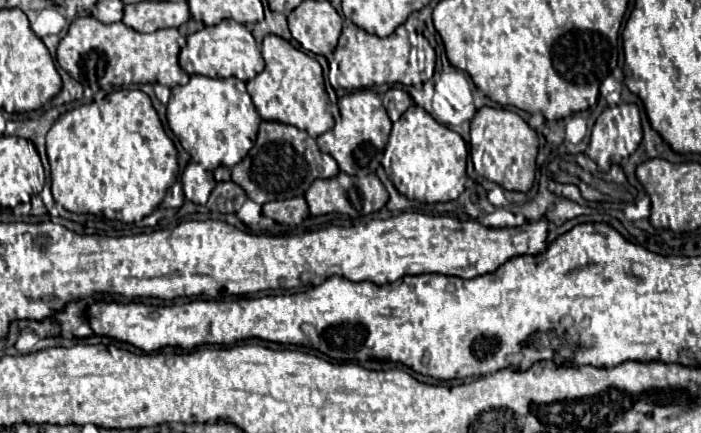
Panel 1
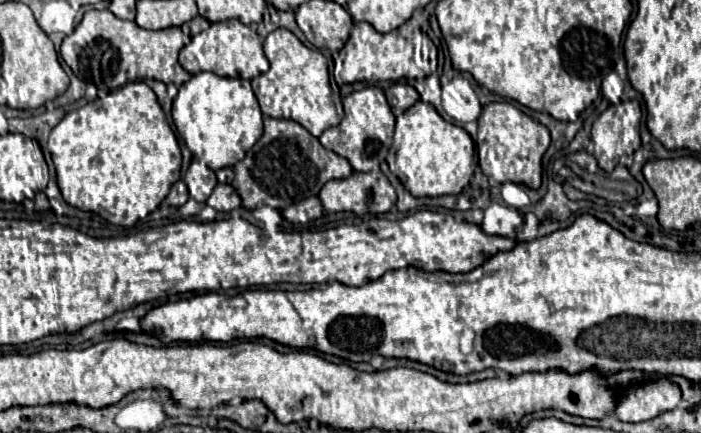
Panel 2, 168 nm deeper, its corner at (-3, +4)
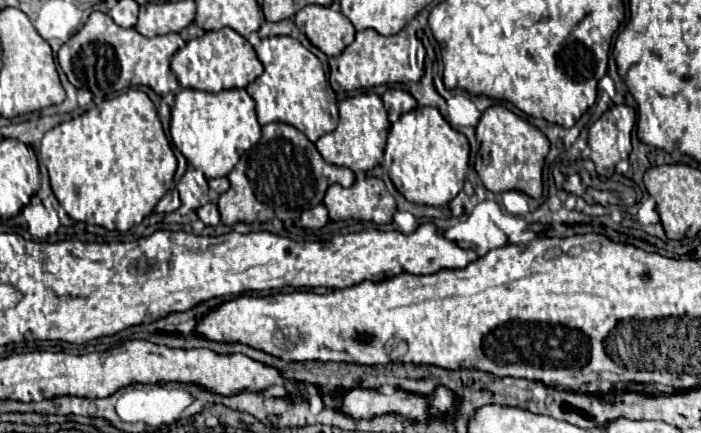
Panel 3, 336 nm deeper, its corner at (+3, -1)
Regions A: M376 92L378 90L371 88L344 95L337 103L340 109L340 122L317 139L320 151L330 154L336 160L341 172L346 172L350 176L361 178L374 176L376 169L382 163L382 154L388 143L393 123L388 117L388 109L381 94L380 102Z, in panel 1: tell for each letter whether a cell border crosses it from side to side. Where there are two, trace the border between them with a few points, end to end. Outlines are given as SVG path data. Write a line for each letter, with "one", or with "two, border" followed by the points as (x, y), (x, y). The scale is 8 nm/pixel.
A: one

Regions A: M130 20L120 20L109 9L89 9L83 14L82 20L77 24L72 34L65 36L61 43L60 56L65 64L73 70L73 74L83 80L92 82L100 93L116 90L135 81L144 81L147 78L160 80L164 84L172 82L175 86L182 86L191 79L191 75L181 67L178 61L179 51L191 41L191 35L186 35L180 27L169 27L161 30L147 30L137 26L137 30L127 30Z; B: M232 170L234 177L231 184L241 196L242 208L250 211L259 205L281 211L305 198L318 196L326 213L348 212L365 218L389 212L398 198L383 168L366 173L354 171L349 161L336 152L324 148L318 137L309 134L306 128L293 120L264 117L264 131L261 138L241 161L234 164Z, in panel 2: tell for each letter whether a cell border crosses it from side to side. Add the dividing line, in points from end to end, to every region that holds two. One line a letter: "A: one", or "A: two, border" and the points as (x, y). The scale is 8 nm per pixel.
A: one
B: two, border (353, 170), (346, 177), (330, 179), (318, 191), (318, 195)

